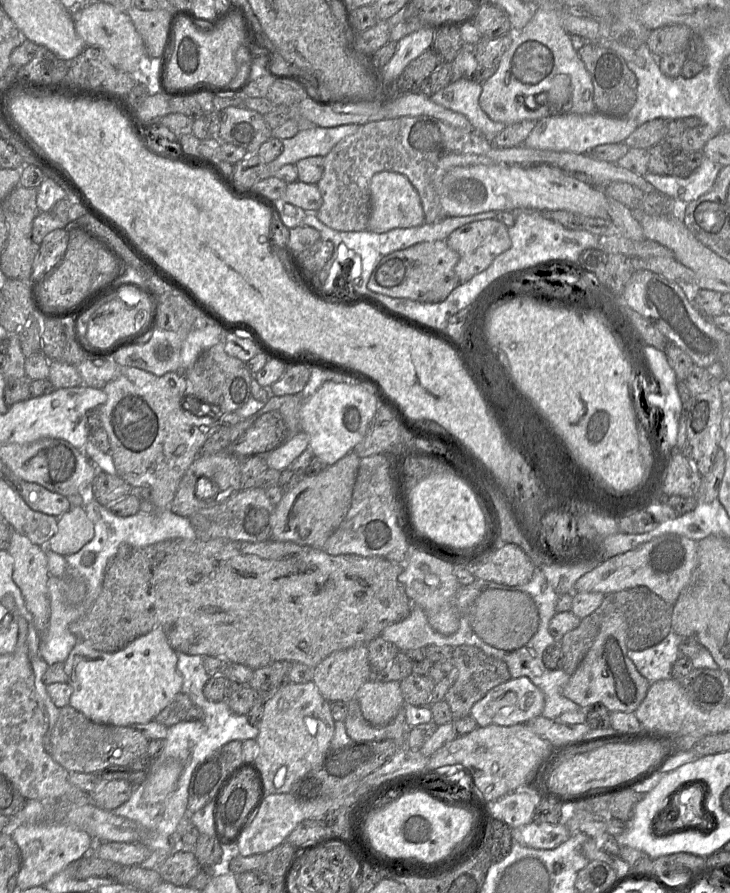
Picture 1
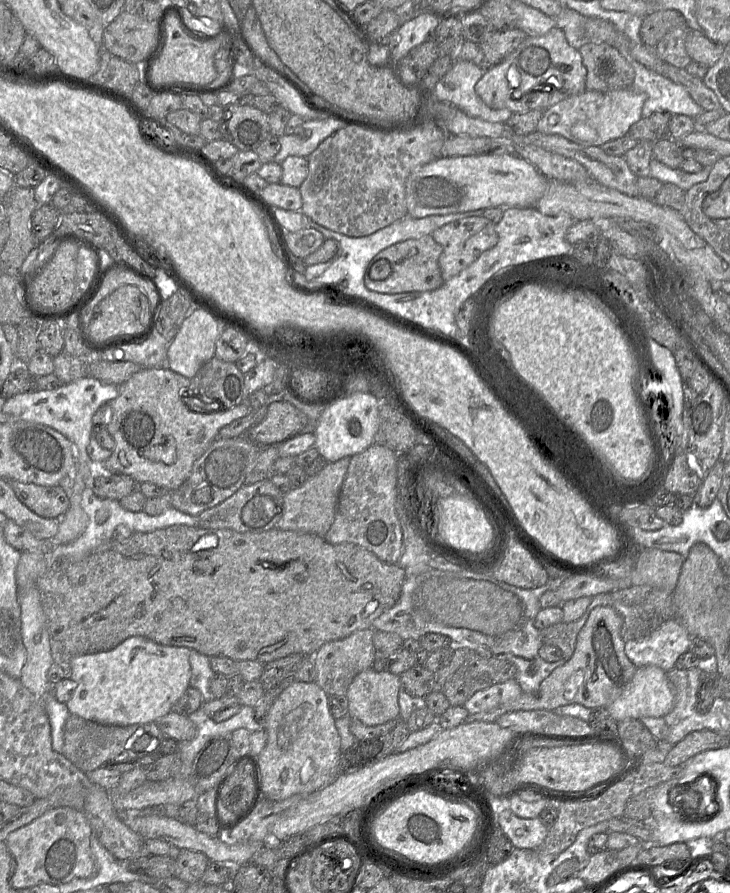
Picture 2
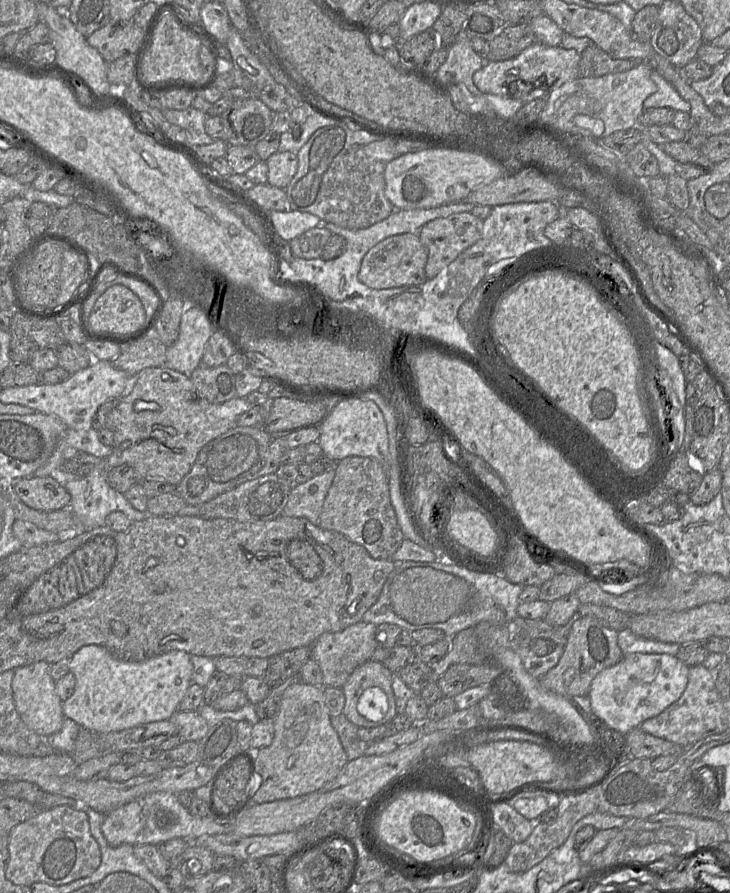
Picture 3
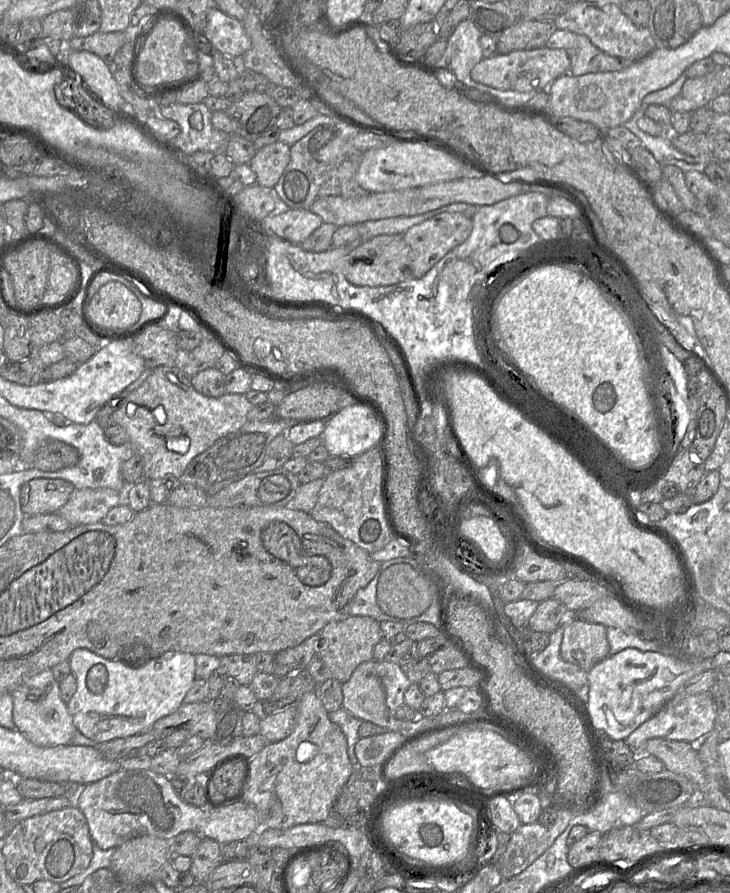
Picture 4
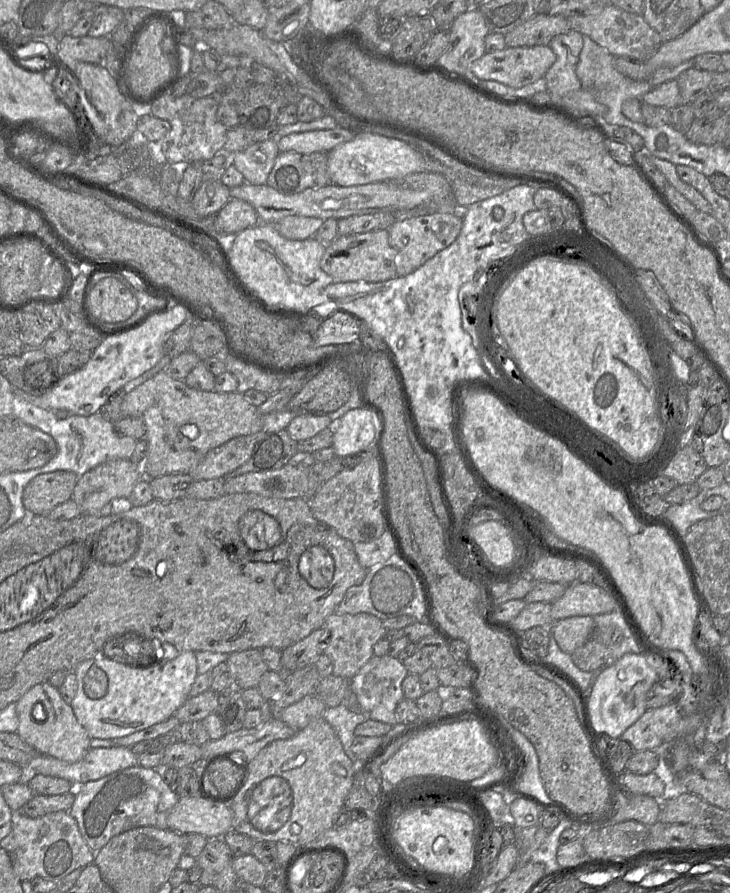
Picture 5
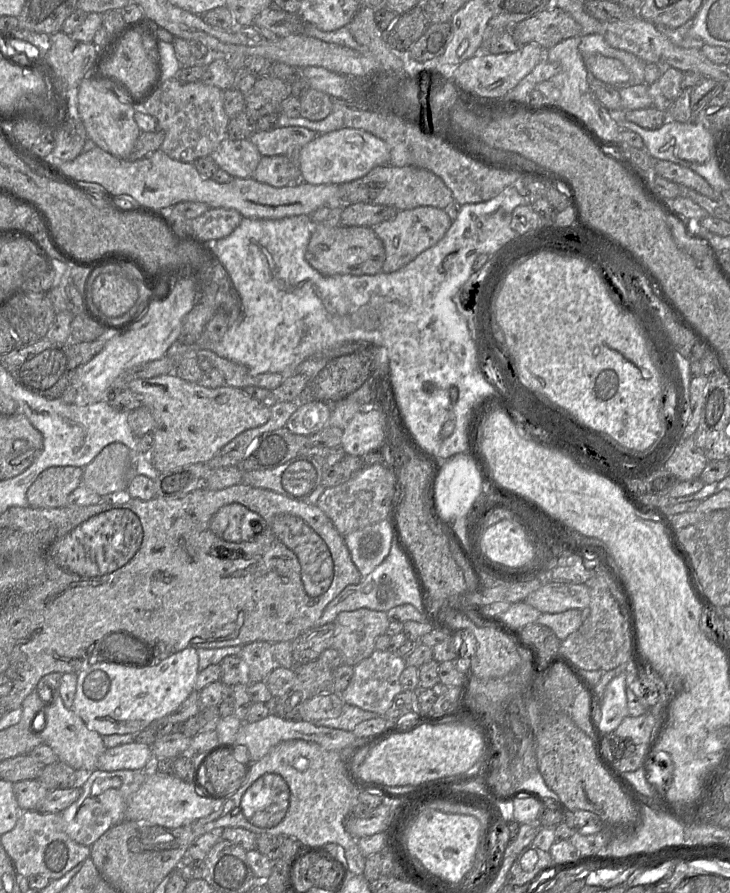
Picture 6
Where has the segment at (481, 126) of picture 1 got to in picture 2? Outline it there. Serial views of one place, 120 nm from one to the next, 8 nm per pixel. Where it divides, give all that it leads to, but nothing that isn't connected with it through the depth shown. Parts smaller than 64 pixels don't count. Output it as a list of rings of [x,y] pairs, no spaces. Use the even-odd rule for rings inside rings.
[[[455,60],[452,68],[437,82],[431,97],[434,101],[451,104],[466,114],[489,122],[505,123],[513,112],[509,109],[492,109],[488,107],[475,91],[475,85],[483,76],[485,70],[471,61]]]

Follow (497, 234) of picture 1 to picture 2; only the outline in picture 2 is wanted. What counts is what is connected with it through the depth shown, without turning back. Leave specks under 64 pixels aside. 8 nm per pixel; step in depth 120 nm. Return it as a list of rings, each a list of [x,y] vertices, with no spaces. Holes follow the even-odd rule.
[[[483,216],[450,222],[435,230],[431,236],[442,247],[439,266],[444,282],[498,242],[495,223]]]

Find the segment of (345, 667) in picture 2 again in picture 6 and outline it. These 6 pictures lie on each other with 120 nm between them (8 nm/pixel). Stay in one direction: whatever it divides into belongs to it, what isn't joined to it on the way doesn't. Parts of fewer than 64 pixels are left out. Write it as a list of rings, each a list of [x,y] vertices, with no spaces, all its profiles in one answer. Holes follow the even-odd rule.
[[[360,608],[344,611],[334,620],[332,647],[342,656],[342,664],[356,666],[376,649],[376,639],[386,633],[389,619],[383,611]]]

